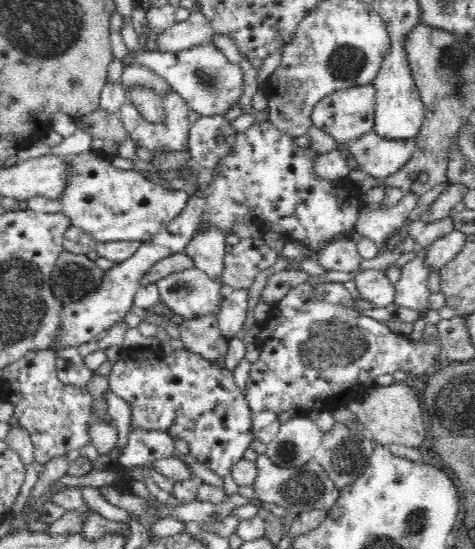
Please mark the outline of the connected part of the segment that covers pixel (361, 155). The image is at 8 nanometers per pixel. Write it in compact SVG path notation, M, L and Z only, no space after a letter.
M374 130L360 136L347 144L349 148L349 156L353 156L360 164L362 171L377 180L385 180L389 176L393 176L397 170L403 168L403 164L407 164L418 150L418 141L416 138L408 140L388 140L383 139Z

